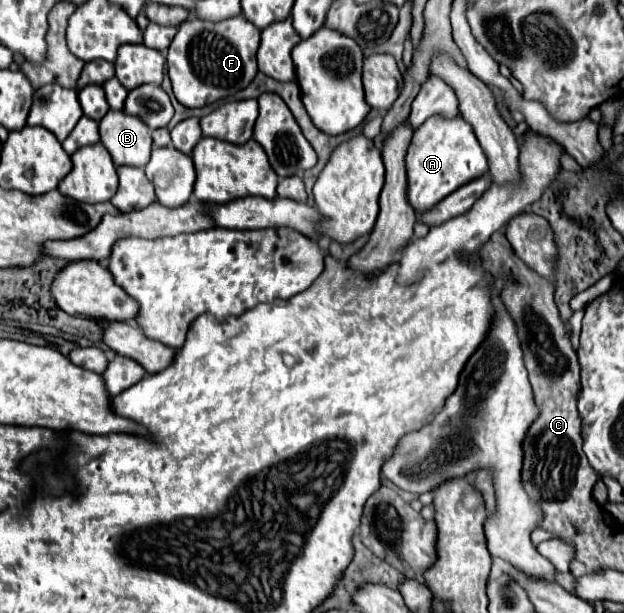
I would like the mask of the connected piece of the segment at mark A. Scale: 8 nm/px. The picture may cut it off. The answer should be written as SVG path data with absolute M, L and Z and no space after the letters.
M460 115L452 121L446 121L442 117L430 117L430 121L422 125L422 129L414 131L406 155L406 171L408 203L414 207L414 211L424 213L434 209L458 187L484 175L488 171L488 163L472 127Z

